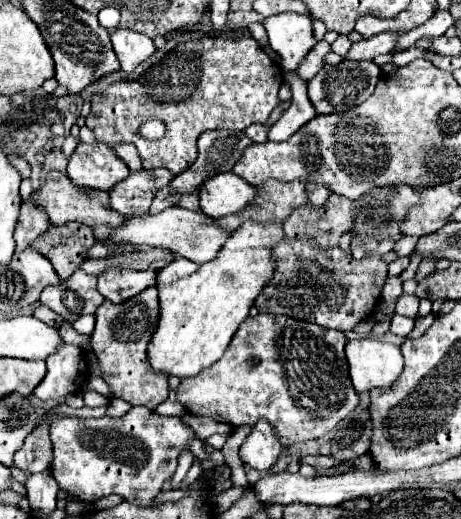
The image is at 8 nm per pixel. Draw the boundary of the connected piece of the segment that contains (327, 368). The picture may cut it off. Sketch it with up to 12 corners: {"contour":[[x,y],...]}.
{"contour":[[259,312],[181,380],[195,416],[285,448],[359,404],[339,330]]}

